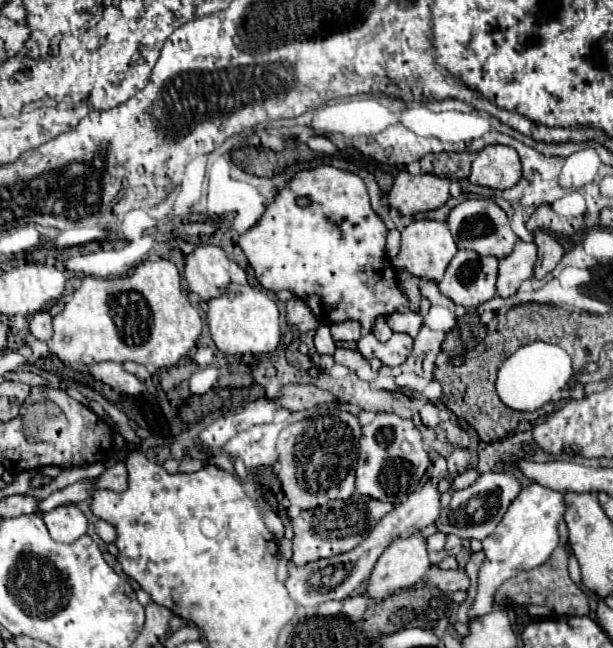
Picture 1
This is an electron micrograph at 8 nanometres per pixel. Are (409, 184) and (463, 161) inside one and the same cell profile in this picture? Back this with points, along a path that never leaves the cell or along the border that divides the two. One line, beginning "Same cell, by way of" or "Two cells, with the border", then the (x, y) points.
Two cells, with the border (422, 172), (442, 175), (452, 180)

